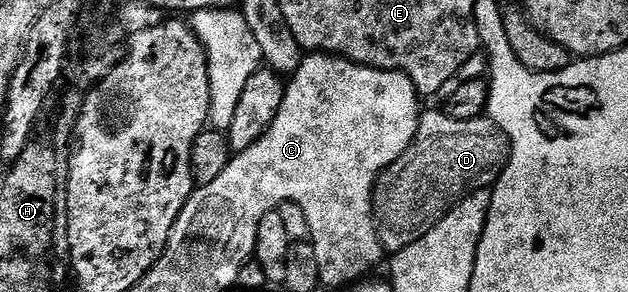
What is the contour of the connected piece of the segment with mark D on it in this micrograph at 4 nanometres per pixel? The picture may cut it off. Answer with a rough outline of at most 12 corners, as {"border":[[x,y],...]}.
{"border":[[424,110],[381,172],[373,222],[392,255],[492,190],[509,139],[488,116]]}

